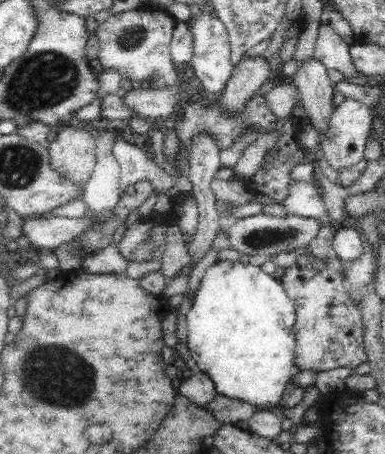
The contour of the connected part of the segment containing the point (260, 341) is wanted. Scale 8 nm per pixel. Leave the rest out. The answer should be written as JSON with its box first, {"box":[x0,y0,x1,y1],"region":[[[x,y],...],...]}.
{"box":[186,260,298,410],"region":[[[220,260],[216,262],[214,266],[210,266],[210,268],[206,270],[206,274],[204,274],[204,278],[202,278],[202,282],[200,282],[199,290],[196,292],[196,297],[192,302],[192,309],[187,314],[186,344],[200,372],[206,374],[212,379],[212,382],[215,383],[216,394],[220,394],[232,400],[236,399],[242,401],[258,408],[258,410],[268,410],[270,407],[281,404],[287,384],[291,380],[291,377],[298,373],[298,369],[293,363],[293,359],[296,356],[295,330],[293,329],[295,318],[294,304],[288,297],[280,280],[275,279],[273,275],[265,274],[258,266],[252,265],[251,263],[249,263],[248,266],[244,266],[244,264],[240,264],[240,261],[228,262],[228,260]]]}

